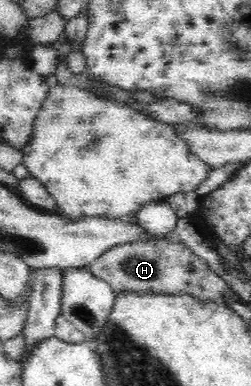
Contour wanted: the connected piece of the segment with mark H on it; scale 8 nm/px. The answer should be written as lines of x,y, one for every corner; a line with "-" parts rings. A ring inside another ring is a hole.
165,237
157,240
146,239
144,241
136,241
134,243
123,243
112,247
111,250
105,251
93,261
90,265
90,272
94,276
108,282
114,293
118,295
123,291
132,291
136,294
145,294
146,292
156,292
156,294
178,295
190,294
196,296
200,300
222,300
223,293
226,289
226,281
220,278
214,270
206,264
206,261
194,254
183,242
169,243

